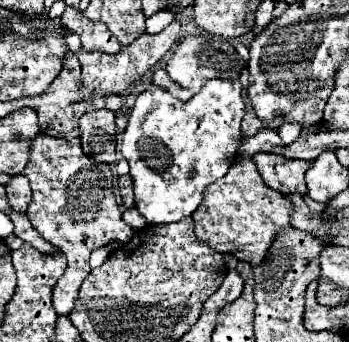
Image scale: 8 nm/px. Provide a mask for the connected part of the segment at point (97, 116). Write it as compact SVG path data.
M98 109L82 115L80 119L80 141L84 153L94 157L98 163L116 161L116 123L114 113Z

